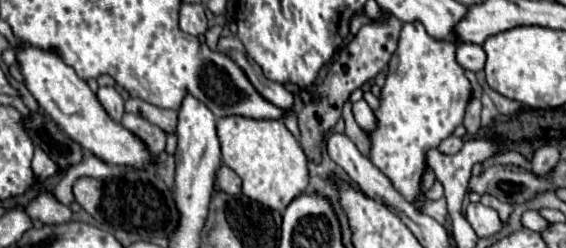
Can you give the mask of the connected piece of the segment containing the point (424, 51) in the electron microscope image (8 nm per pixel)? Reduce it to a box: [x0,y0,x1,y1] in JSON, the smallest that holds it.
[370,23,470,211]

